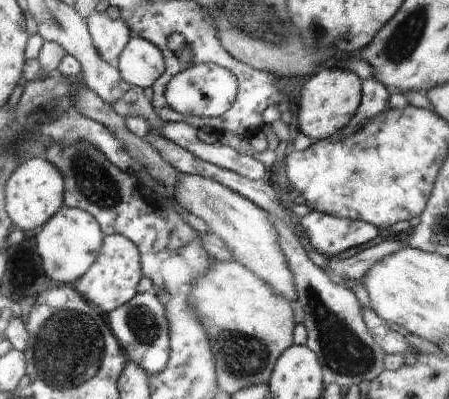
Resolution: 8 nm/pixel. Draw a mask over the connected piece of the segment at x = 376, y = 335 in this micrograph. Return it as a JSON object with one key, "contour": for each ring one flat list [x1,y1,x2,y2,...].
{"contour":[[361,308,364,325,367,327,370,337,384,352,392,355,400,355,410,351,418,354,414,348,396,330,392,330,384,320,381,320,372,309]]}

